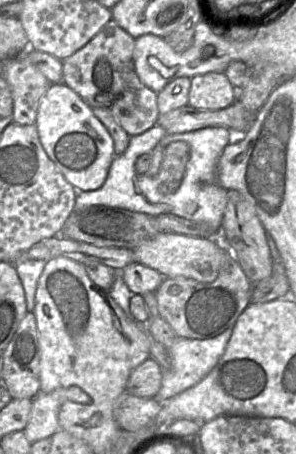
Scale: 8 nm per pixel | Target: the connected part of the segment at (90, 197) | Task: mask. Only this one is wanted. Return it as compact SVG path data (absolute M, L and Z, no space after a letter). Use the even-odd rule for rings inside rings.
M156 124L139 135L130 136L127 149L122 155L114 157L109 168L107 178L99 189L92 191L77 191L74 210L79 211L90 206L103 205L127 209L133 212L145 213L150 216L172 214L197 222L206 223L213 228L213 231L219 232L222 225L224 210L228 201L228 190L222 188L217 183L217 166L224 148L233 141L233 138L234 133L230 129L224 127L206 127L184 133L170 134L167 133L160 125ZM174 141L186 142L190 147L190 156L185 167L185 173L180 187L172 194L163 194L159 191L156 176L149 177L145 174L138 174L135 170L135 162L140 155L151 152L158 143L166 147Z

